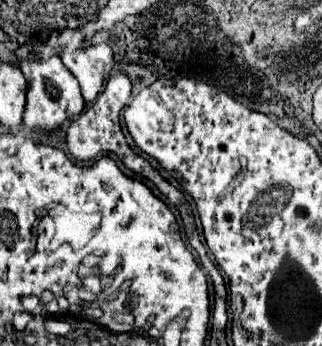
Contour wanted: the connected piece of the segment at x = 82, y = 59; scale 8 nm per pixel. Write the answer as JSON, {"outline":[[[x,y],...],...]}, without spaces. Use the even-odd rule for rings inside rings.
{"outline":[[[107,44],[91,46],[87,50],[75,50],[63,54],[63,64],[67,70],[79,80],[83,100],[87,104],[95,102],[99,96],[103,82],[113,70],[113,52]]]}

